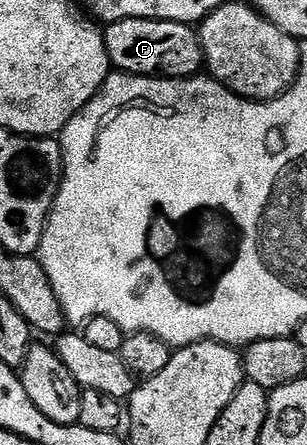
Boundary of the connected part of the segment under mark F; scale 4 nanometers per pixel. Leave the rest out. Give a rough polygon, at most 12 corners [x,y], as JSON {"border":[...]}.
{"border":[[132,18],[103,33],[118,71],[202,73],[192,25]]}

